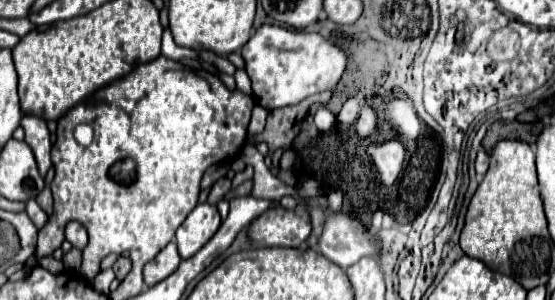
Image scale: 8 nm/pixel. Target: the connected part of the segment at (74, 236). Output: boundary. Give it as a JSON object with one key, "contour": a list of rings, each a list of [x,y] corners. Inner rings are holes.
{"contour":[[[69,222],[65,226],[65,240],[69,240],[73,248],[83,250],[87,246],[87,230],[79,222]]]}

